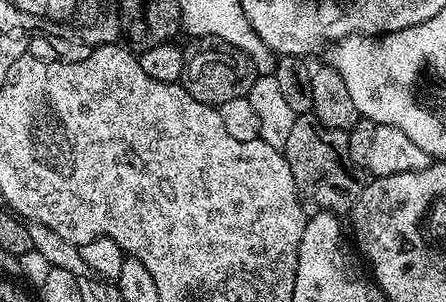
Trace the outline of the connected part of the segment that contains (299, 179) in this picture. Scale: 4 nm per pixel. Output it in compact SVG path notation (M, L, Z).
M313 115L296 116L293 131L289 134L289 140L285 142L285 147L281 152L289 163L289 171L293 171L293 183L299 202L303 204L304 213L347 215L354 210L365 181L364 178L359 178L360 170L353 163L353 159L349 159L349 139L344 130L325 127Z

